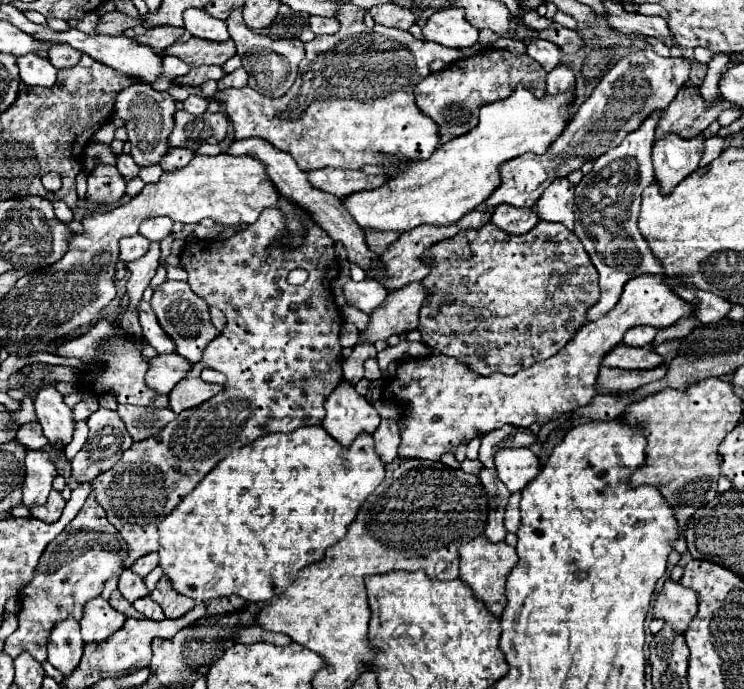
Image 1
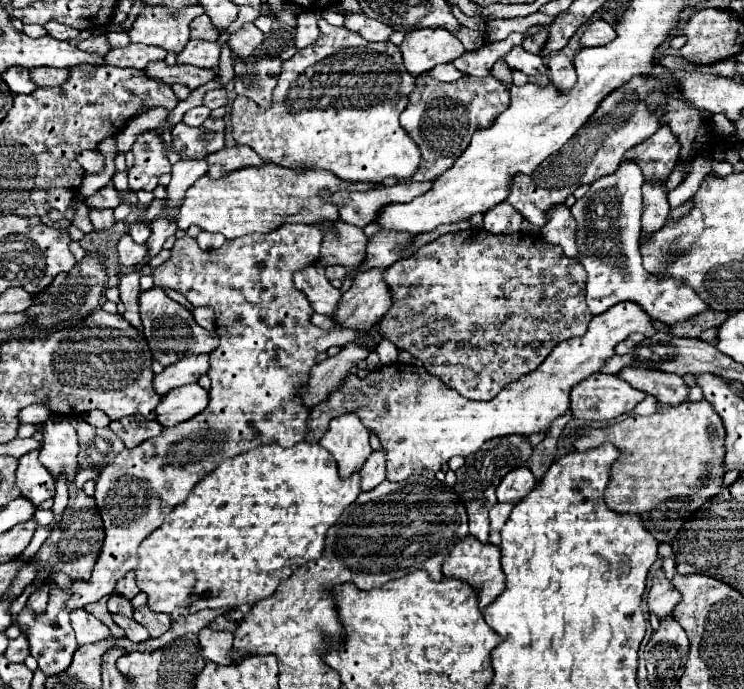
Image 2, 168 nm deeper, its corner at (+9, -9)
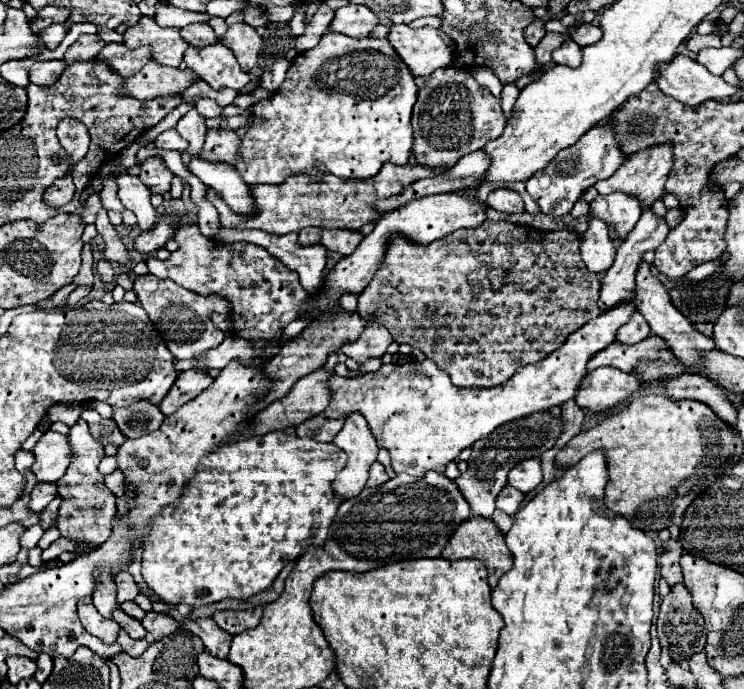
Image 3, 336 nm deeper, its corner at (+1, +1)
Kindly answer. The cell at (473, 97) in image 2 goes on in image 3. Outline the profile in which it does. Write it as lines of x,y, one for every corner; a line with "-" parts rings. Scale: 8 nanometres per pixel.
454,67
436,69
428,77
416,77
420,89
412,111
414,157
430,169
450,169
460,157
482,149
490,137
498,137
506,125
500,99
476,83
476,79

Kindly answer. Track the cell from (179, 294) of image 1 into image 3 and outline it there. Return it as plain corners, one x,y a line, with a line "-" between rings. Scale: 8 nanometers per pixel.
154,275
136,277
134,279
134,291
138,295
140,305
144,307
150,321
156,325
156,329
160,331
166,347
170,349
170,353
176,359
192,359
198,353
204,353
206,349
216,347
218,343
224,341
226,333
220,331
210,321
210,313
216,311
216,307
224,307
224,313
228,313
230,303
226,299
216,297
216,295
202,297
202,295
198,295
194,291
186,291
184,287
176,285
170,279
158,279

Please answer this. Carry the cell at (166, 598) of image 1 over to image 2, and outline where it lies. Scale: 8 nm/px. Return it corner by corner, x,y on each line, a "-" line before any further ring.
148,605
136,609
136,611
134,611
134,619
136,619
138,623
142,623
142,627
148,629
150,637
160,637
160,635
164,635
164,633
170,629
170,623
172,623
170,615
166,615
166,613
154,613
154,611
150,611

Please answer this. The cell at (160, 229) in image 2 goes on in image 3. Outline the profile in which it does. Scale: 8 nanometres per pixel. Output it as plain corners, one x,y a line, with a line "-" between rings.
192,109
178,121
176,131
180,133
182,139
188,141
188,149
182,153
182,163
184,163
184,167
188,167
192,157
198,157
204,147
204,139
206,139
206,131
208,131
204,125
204,117
196,109

